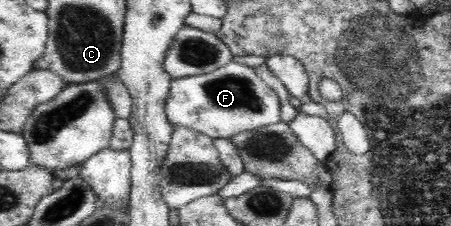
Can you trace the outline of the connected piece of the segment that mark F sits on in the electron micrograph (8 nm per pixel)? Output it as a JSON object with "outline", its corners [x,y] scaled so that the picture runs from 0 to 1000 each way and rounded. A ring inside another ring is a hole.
{"outline":[[[517,270],[461,327],[381,350],[364,487],[384,566],[408,562],[472,615],[508,615],[619,544],[623,456],[619,416],[570,332],[565,301]]]}

